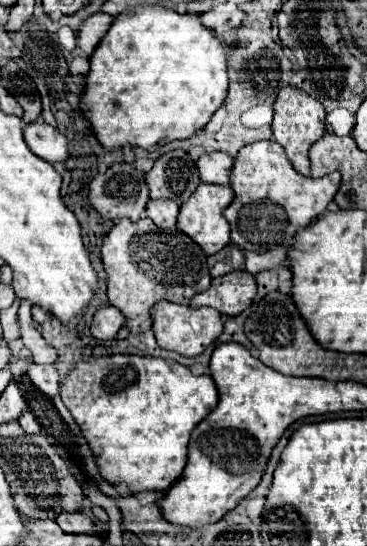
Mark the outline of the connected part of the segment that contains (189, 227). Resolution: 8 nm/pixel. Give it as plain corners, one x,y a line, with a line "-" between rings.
202,184
180,206
178,228
182,232
186,232
190,238
194,238
194,242
198,242
198,246
202,246
202,250
208,256
216,254
218,250
222,250
230,242
230,226
228,226
226,218
222,216
222,212
224,212
226,206
230,206
232,198
234,198
234,190
230,186
224,186
224,184

